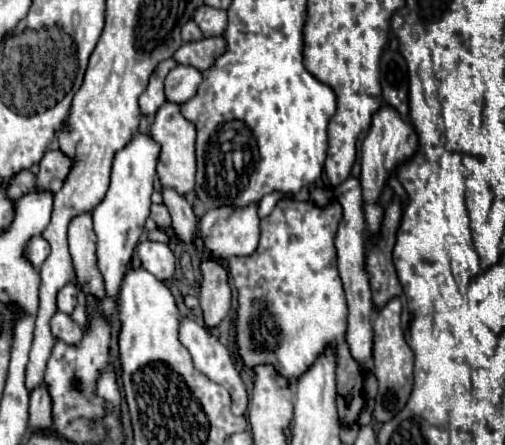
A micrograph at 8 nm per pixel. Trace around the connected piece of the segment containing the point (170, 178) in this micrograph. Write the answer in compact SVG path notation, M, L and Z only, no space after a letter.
M165 102L155 114L151 136L161 144L161 156L157 164L157 176L161 186L173 188L181 196L185 196L195 186L195 126L181 116L177 104Z

